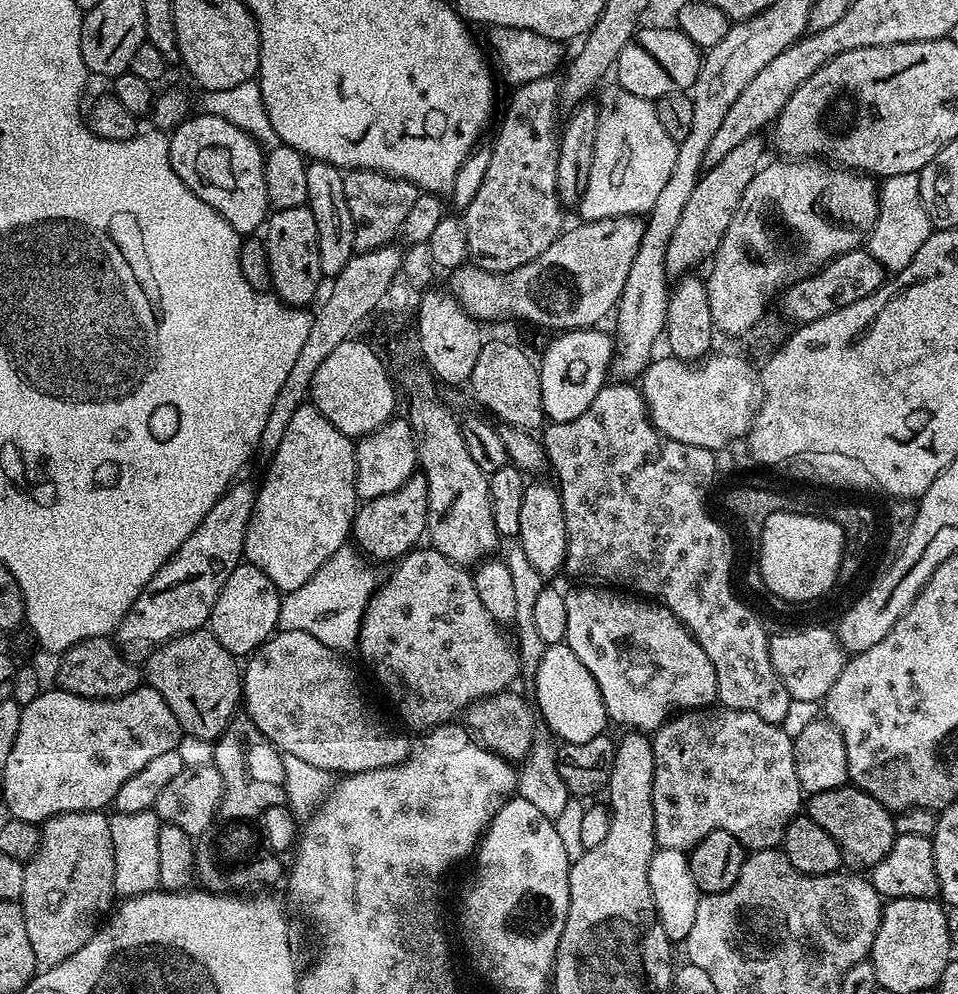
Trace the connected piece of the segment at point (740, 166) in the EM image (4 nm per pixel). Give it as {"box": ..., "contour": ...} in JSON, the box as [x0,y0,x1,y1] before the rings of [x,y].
{"box":[666,138,765,274],"contour":[[[753,138],[734,146],[722,162],[707,169],[701,175],[698,186],[690,194],[690,202],[682,210],[682,218],[674,230],[674,238],[670,238],[670,247],[666,250],[666,266],[669,273],[682,274],[694,264],[700,264],[704,259],[715,257],[718,246],[730,230],[730,222],[742,202],[742,194],[750,182],[754,182],[765,163],[764,144],[760,138]]]}

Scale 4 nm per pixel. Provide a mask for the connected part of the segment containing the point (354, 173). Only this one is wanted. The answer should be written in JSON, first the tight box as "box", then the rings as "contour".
{"box":[344,170,422,252],"contour":[[[348,170],[344,172],[344,189],[346,190],[346,206],[350,206],[350,218],[354,218],[354,246],[356,252],[369,252],[375,248],[382,248],[393,243],[395,236],[401,235],[406,214],[410,214],[414,202],[422,194],[421,189],[411,184],[409,180],[399,180],[397,176],[390,176],[387,172],[373,172],[371,170]]]}

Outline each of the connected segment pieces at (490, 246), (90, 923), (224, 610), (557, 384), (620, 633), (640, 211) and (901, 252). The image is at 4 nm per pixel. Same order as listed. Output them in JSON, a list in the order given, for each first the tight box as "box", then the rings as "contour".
[{"box":[462,75,566,272],"contour":[[[555,75],[546,78],[534,78],[534,82],[526,82],[515,89],[516,92],[508,100],[508,109],[504,112],[504,117],[500,120],[500,129],[496,132],[496,141],[490,144],[492,153],[490,154],[490,167],[486,169],[486,178],[482,178],[482,186],[478,194],[474,194],[474,202],[470,202],[468,208],[463,209],[462,221],[466,232],[466,242],[468,243],[469,257],[474,261],[477,268],[485,268],[488,272],[509,272],[518,270],[518,266],[526,266],[526,262],[534,262],[550,242],[554,242],[566,227],[564,221],[564,208],[558,188],[558,152],[560,150],[560,134],[562,131],[562,112],[560,116],[560,104],[562,105],[562,84]]]},{"box":[18,811,116,969],"contour":[[[103,811],[71,812],[45,820],[40,828],[40,849],[24,864],[26,883],[22,885],[18,903],[24,908],[26,935],[30,937],[34,958],[41,969],[58,966],[58,962],[66,962],[70,954],[78,954],[113,907],[112,900],[116,896],[114,842],[110,838],[109,817],[104,815]]]},{"box":[207,562,281,658],"contour":[[[241,562],[234,574],[226,578],[226,586],[222,586],[218,602],[214,602],[207,627],[228,653],[237,658],[247,657],[267,644],[277,631],[281,599],[280,589],[270,582],[268,575],[259,566]]]},{"box":[539,328,615,422],"contour":[[[600,328],[569,329],[566,332],[553,335],[553,339],[545,346],[542,358],[539,357],[539,382],[542,385],[542,406],[545,417],[551,422],[568,422],[578,417],[597,397],[607,383],[607,372],[611,371],[611,363],[615,353],[613,337]]]},{"box":[565,584,718,734],"contour":[[[584,584],[576,587],[580,588],[565,593],[565,639],[570,650],[578,654],[578,662],[582,662],[582,666],[594,674],[594,682],[598,682],[598,690],[602,690],[602,702],[613,725],[621,724],[624,730],[652,734],[673,714],[707,708],[717,703],[718,682],[714,666],[710,658],[706,658],[706,650],[698,646],[696,639],[669,608],[606,586]]]},{"box":[578,87,678,221],"contour":[[[605,87],[599,93],[601,96],[598,96],[600,121],[598,138],[594,142],[594,166],[590,166],[590,178],[586,182],[586,190],[578,201],[581,221],[613,220],[619,216],[643,217],[654,206],[658,193],[662,191],[662,186],[666,186],[674,170],[678,141],[670,138],[662,122],[658,122],[655,103],[646,98],[638,98],[638,94],[630,94],[630,90],[625,88],[611,87]]]},{"box":[866,173,934,273],"contour":[[[917,173],[894,174],[883,177],[878,188],[878,214],[872,231],[866,237],[866,251],[878,261],[889,273],[901,272],[910,262],[914,262],[914,254],[922,250],[922,242],[932,235],[934,229],[926,210],[920,201]]]}]

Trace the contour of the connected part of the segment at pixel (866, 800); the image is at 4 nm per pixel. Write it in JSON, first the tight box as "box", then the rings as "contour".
{"box":[806,786,898,870],"contour":[[[855,786],[811,793],[806,800],[806,815],[818,822],[818,826],[822,826],[822,830],[826,830],[834,842],[838,842],[845,865],[861,864],[864,870],[870,870],[882,862],[882,858],[886,858],[898,835],[893,813]]]}

